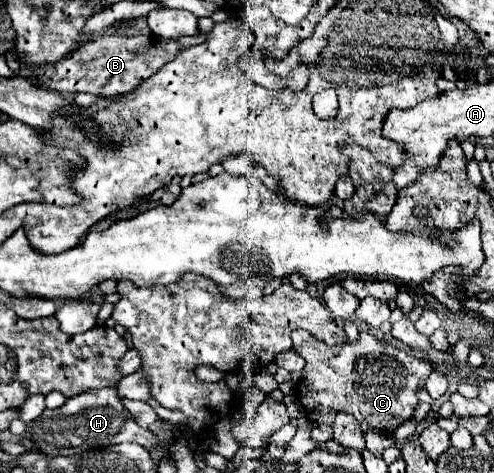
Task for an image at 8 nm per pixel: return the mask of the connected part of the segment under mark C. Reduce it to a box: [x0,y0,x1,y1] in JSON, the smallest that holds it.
[291,330,433,432]

